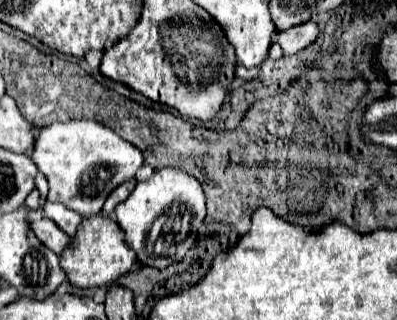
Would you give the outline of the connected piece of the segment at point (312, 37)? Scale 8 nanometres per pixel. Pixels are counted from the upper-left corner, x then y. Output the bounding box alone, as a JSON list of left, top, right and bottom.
[278,21,318,55]

